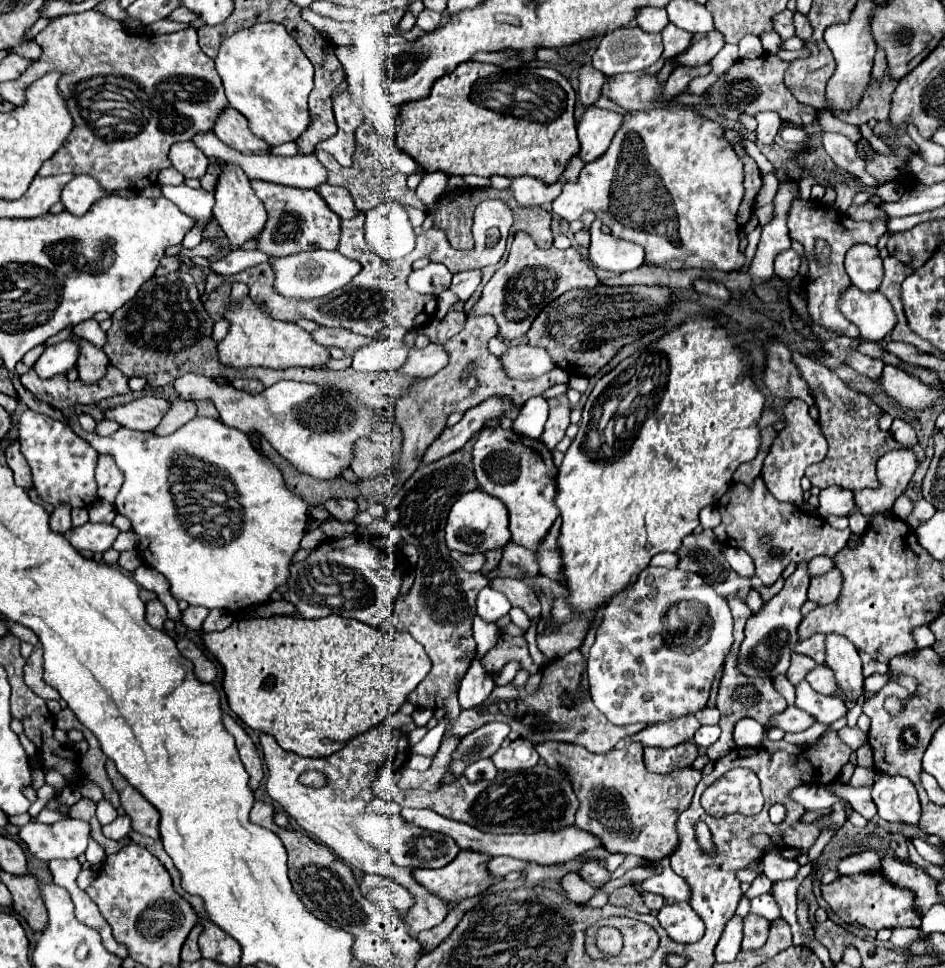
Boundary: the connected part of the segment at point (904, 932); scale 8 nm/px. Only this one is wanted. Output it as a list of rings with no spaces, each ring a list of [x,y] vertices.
[[[895,928],[892,930],[892,935],[890,937],[890,942],[896,946],[900,947],[903,952],[909,950],[912,942],[920,940],[921,938],[926,938],[927,934],[923,934],[917,928]]]

